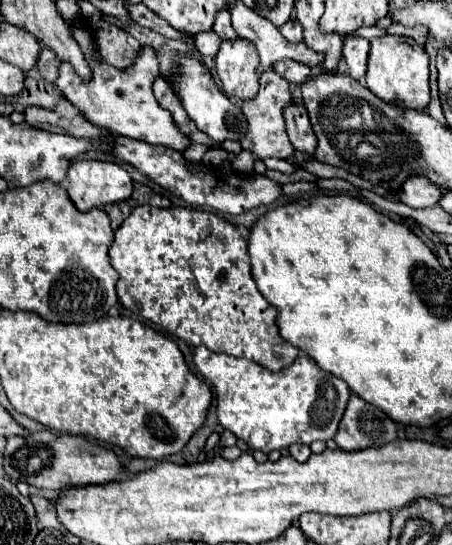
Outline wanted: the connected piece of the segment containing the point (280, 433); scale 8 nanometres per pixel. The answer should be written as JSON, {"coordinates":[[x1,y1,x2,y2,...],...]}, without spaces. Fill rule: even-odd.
{"coordinates":[[198,347,194,365,216,393,218,423,248,445,252,433,262,429,266,433,264,453,290,447,292,443,310,445,316,439,332,439,350,397,348,385,342,379,322,373,322,369,304,353,300,353,288,369,272,373,254,361,216,355,206,347]]}

